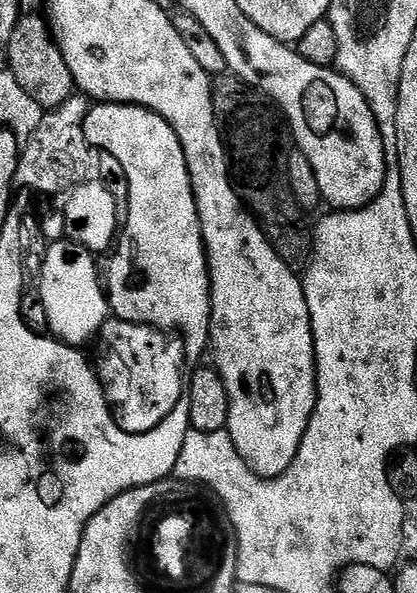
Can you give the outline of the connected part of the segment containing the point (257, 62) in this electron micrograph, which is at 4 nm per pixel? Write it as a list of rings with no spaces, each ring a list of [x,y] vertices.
[[[231,23],[231,27],[227,27],[227,39],[219,39],[219,43],[223,43],[223,54],[228,68],[235,73],[242,72],[244,76],[252,74],[247,76],[251,86],[268,96],[281,112],[293,136],[294,146],[296,143],[303,150],[303,155],[315,174],[315,183],[319,186],[324,201],[331,206],[328,208],[336,212],[357,211],[362,203],[373,202],[381,193],[387,176],[387,154],[383,148],[383,138],[377,121],[365,97],[358,91],[357,85],[330,66],[318,67],[317,64],[302,59],[295,49],[286,43],[279,43],[261,29],[251,31],[247,23]]]

